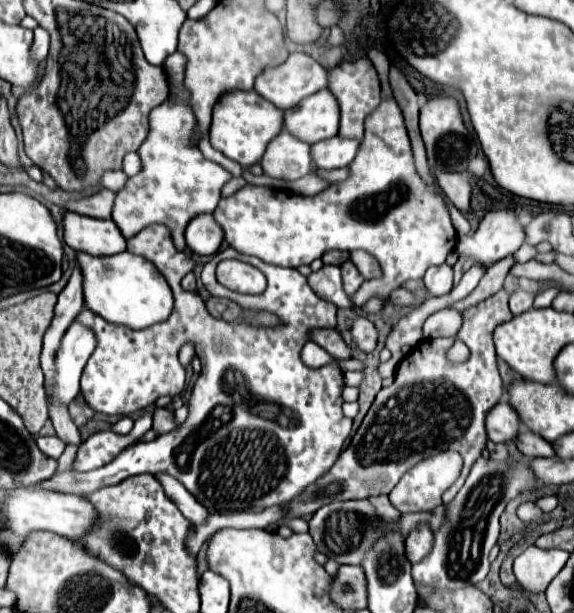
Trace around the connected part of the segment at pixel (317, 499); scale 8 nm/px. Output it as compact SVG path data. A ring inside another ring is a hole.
M502 289L464 311L464 323L460 335L456 335L470 349L470 357L464 363L452 363L446 359L446 351L452 347L454 339L420 341L398 363L394 383L378 391L362 425L330 471L308 485L304 493L282 505L286 509L284 521L314 515L322 505L332 501L366 499L370 495L390 493L402 473L424 457L436 455L444 449L458 451L464 459L462 475L448 491L444 491L444 503L448 505L464 485L472 463L480 457L486 445L484 419L488 409L492 409L496 399L502 397L502 379L496 367L492 331L512 317L508 297L508 291Z

